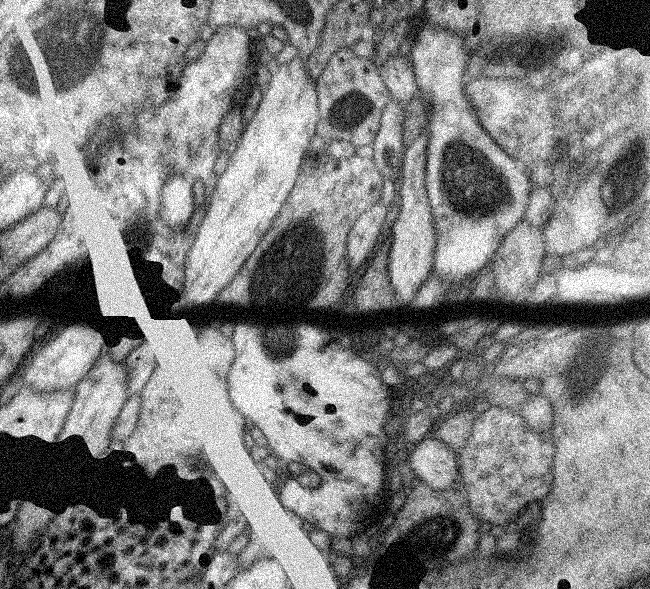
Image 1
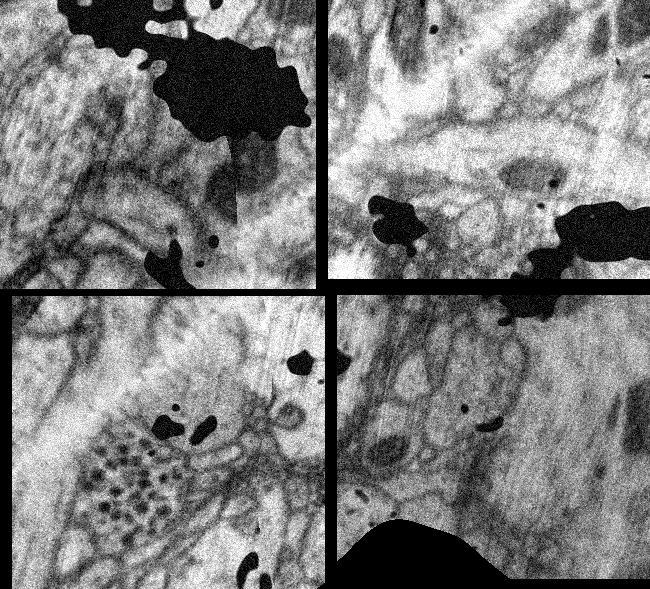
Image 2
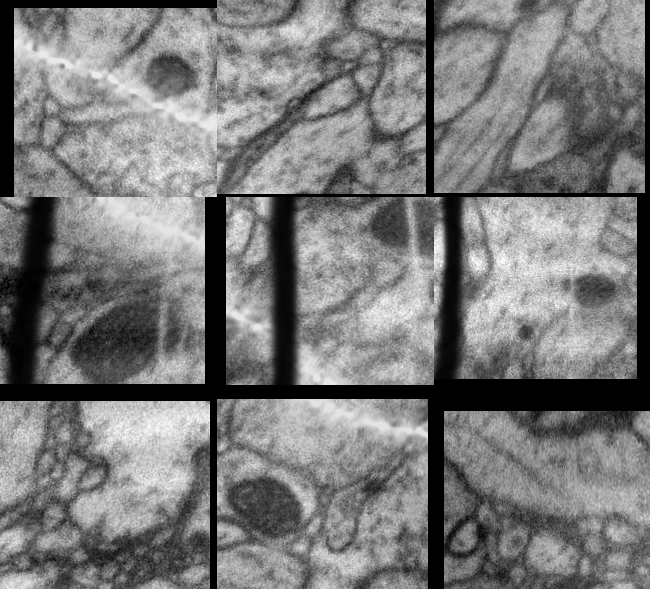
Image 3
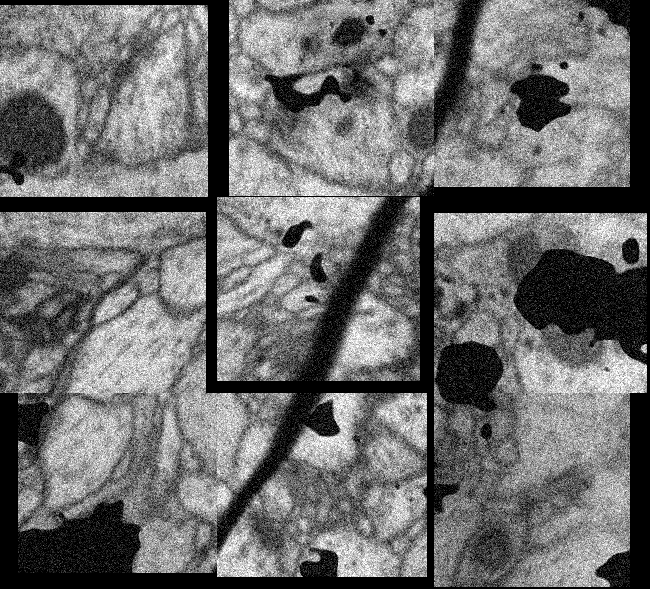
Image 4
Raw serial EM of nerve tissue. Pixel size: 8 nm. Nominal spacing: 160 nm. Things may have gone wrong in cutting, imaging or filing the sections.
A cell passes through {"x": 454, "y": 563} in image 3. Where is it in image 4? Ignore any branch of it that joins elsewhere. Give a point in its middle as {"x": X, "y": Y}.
{"x": 254, "y": 289}

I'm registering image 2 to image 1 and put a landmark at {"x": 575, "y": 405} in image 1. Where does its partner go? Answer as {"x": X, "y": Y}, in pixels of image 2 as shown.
{"x": 542, "y": 338}

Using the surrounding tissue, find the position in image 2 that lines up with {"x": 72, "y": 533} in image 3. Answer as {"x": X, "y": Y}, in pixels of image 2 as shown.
{"x": 281, "y": 457}

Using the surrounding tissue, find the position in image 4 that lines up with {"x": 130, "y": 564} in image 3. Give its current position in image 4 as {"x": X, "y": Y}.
{"x": 321, "y": 501}

